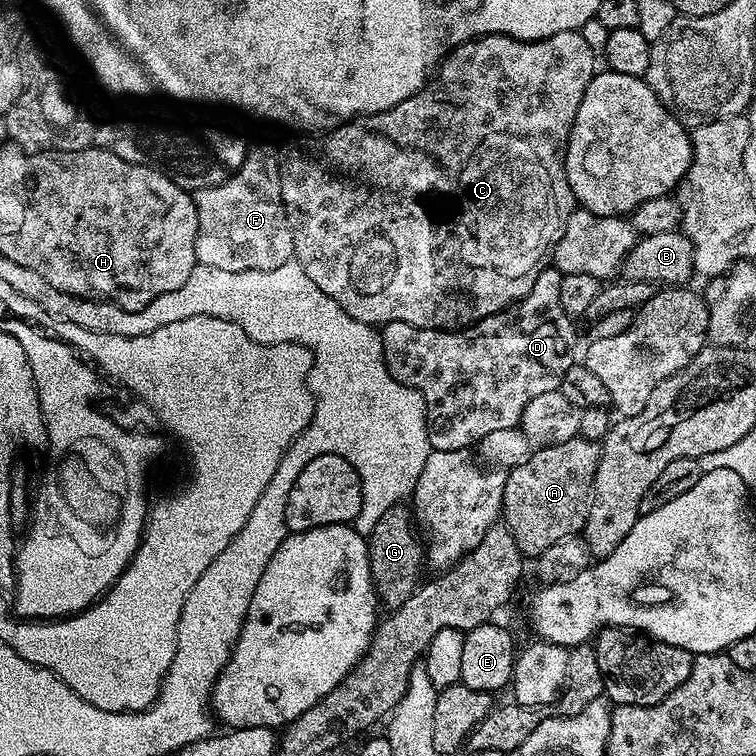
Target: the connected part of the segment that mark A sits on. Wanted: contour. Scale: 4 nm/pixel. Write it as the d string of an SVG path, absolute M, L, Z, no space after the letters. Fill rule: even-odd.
M577 438L535 455L504 476L502 524L510 530L521 556L539 558L555 544L583 533L600 454L599 447Z

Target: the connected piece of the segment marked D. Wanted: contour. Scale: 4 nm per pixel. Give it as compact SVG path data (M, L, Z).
M554 266L541 267L538 278L530 290L521 300L517 300L511 308L505 308L503 312L487 316L473 324L470 328L463 330L441 330L439 328L415 328L406 322L390 322L383 325L382 335L384 337L384 361L388 367L388 372L399 384L420 393L424 398L426 411L428 414L428 447L432 452L450 452L453 454L463 453L463 448L479 445L481 440L486 439L495 432L507 432L515 429L520 423L522 414L526 406L534 398L555 393L559 389L560 383L564 380L566 373L574 367L572 351L576 348L576 328L573 317L562 310L562 274Z

